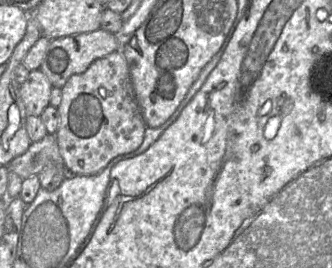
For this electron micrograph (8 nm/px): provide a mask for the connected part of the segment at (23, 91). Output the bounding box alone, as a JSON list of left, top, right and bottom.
[20,70,52,116]

